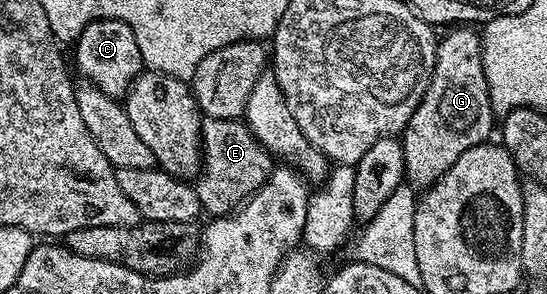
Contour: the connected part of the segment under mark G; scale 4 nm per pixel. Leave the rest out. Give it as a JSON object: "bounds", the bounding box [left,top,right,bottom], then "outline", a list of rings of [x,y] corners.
{"bounds":[402,26,494,190],"outline":[[[456,26],[445,32],[448,33],[441,35],[436,45],[436,65],[430,86],[402,133],[404,175],[407,183],[417,190],[429,188],[431,184],[438,182],[438,178],[442,178],[442,174],[446,174],[446,170],[450,170],[450,166],[454,166],[454,162],[458,162],[458,158],[462,158],[462,154],[470,150],[470,146],[485,143],[491,137],[488,135],[491,132],[493,135],[494,132],[494,113],[482,66],[481,33],[472,26]]]}

